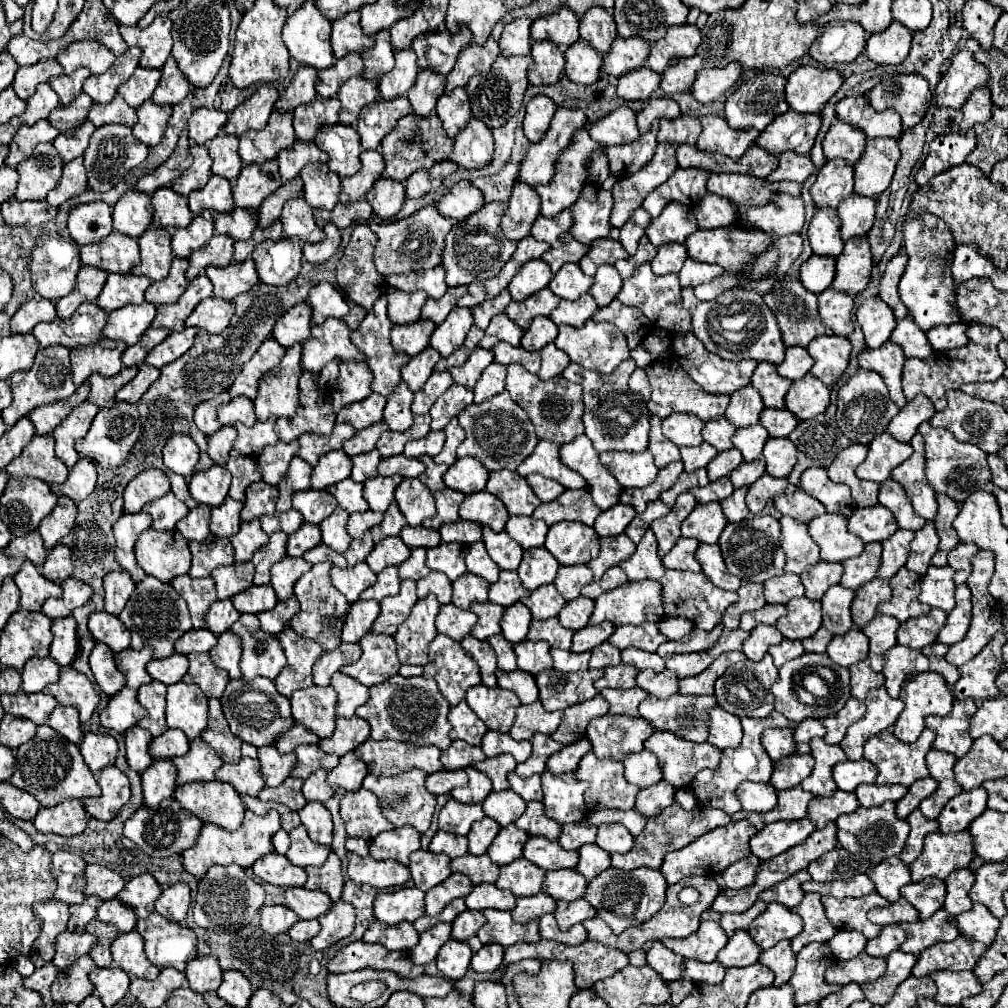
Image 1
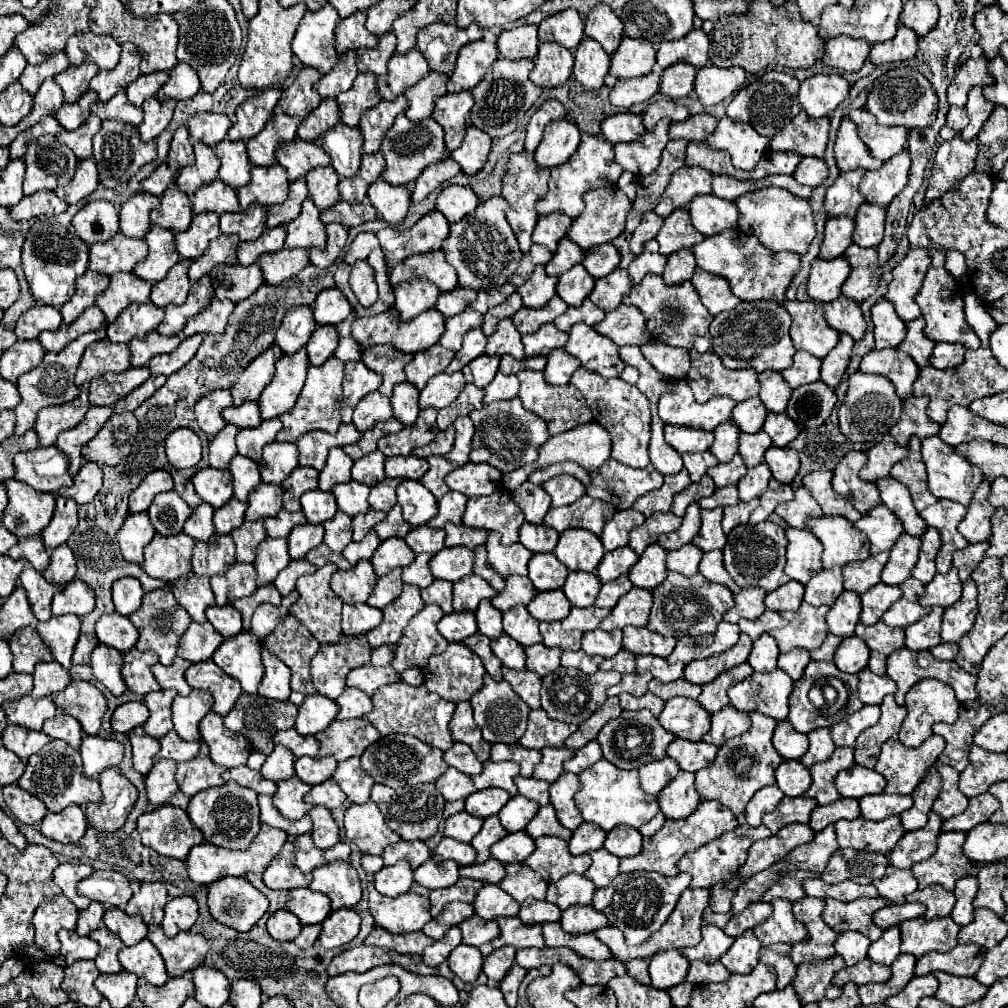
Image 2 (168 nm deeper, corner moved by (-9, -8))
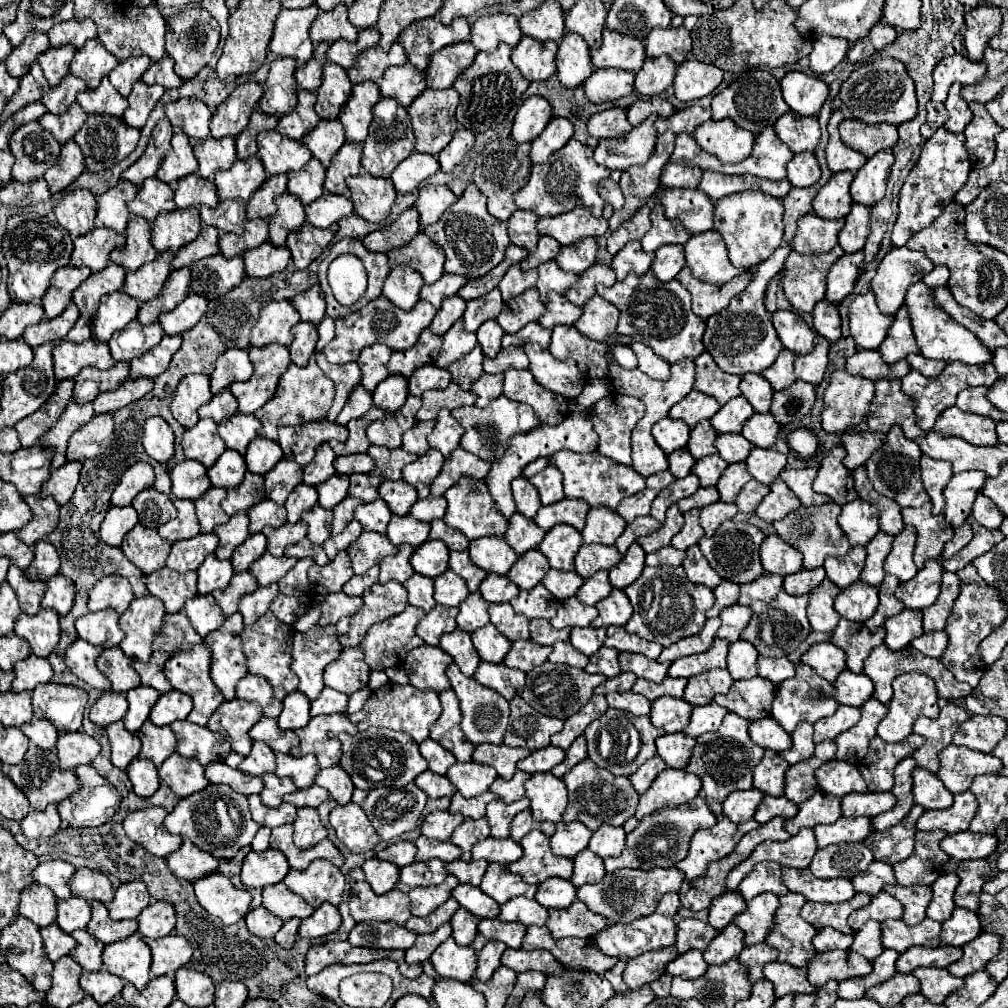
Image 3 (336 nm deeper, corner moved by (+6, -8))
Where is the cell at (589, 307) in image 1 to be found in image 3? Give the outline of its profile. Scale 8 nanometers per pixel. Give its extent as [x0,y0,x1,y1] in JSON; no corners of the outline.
[538,293,582,329]

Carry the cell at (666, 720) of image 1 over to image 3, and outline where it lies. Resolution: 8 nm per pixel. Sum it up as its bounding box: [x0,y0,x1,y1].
[650,697,692,733]

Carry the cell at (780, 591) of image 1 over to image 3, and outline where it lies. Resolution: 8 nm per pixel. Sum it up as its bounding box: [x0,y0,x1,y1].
[738,573,782,605]

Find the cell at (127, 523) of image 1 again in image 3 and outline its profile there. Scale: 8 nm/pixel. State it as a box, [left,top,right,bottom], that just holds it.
[100,507,138,547]

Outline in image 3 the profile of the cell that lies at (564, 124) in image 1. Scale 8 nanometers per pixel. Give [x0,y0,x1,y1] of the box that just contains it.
[530,117,574,163]

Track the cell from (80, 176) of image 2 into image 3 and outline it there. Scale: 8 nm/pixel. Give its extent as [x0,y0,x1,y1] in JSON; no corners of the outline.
[44,139,86,193]

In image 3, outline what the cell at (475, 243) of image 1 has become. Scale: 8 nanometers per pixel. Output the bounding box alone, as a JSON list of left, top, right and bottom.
[424,183,510,279]

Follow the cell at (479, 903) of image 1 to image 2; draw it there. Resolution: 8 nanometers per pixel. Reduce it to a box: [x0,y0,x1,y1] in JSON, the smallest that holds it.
[473,883,519,919]

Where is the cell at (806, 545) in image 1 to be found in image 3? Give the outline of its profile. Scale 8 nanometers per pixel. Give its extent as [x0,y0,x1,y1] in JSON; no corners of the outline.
[760,535,802,575]

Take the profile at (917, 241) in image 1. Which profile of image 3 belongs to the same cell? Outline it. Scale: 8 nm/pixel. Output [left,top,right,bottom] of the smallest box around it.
[906,281,992,365]

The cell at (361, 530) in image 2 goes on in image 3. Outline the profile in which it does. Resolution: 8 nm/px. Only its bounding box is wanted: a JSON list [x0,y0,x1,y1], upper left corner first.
[332,497,362,535]

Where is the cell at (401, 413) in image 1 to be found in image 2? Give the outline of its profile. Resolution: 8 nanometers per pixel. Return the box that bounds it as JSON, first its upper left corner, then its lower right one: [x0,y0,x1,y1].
[391,383,419,425]

